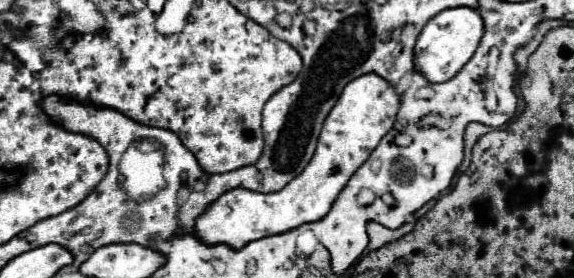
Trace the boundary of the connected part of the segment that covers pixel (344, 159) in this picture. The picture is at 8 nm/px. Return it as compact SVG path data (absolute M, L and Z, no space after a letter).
M374 72L354 78L344 86L338 102L324 120L314 158L302 174L272 194L260 194L246 188L234 188L222 194L216 202L210 204L206 214L198 218L196 234L206 244L224 242L238 250L246 242L282 234L298 228L300 224L324 218L350 176L368 160L382 136L392 128L398 108L400 94L390 82Z

